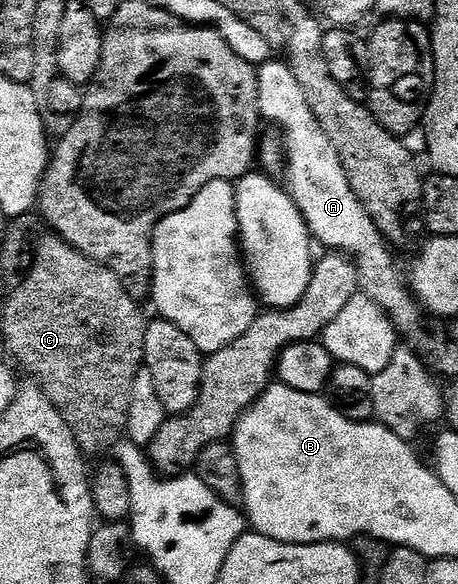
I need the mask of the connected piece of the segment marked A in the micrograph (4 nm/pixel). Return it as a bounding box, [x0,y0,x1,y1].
[257,60,423,335]

